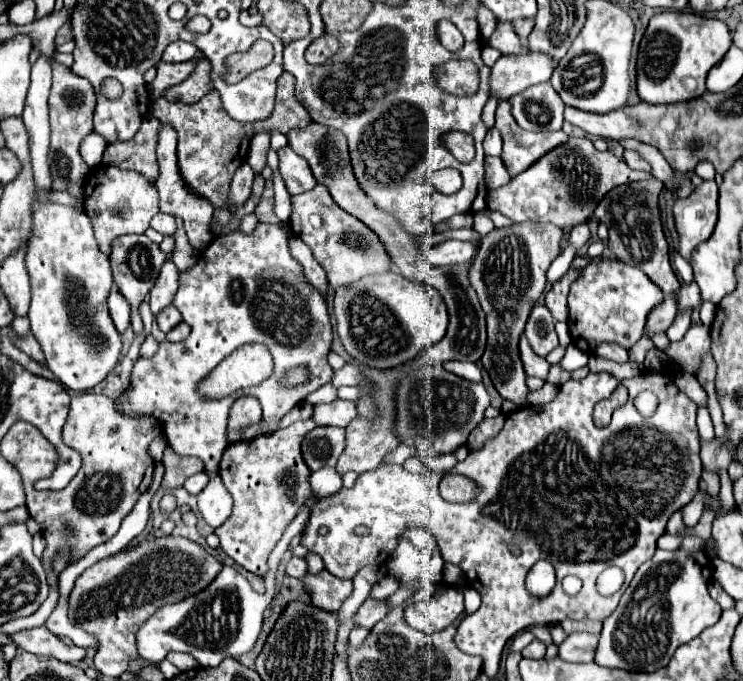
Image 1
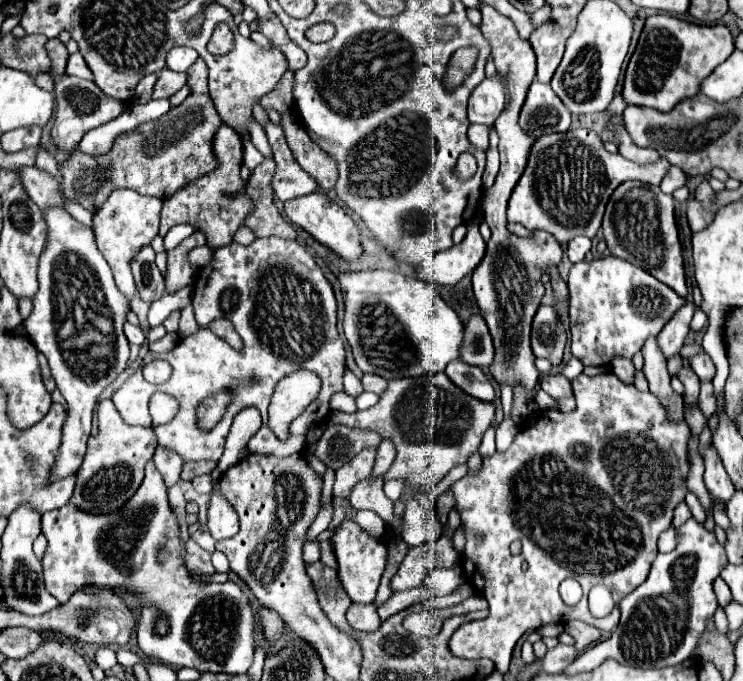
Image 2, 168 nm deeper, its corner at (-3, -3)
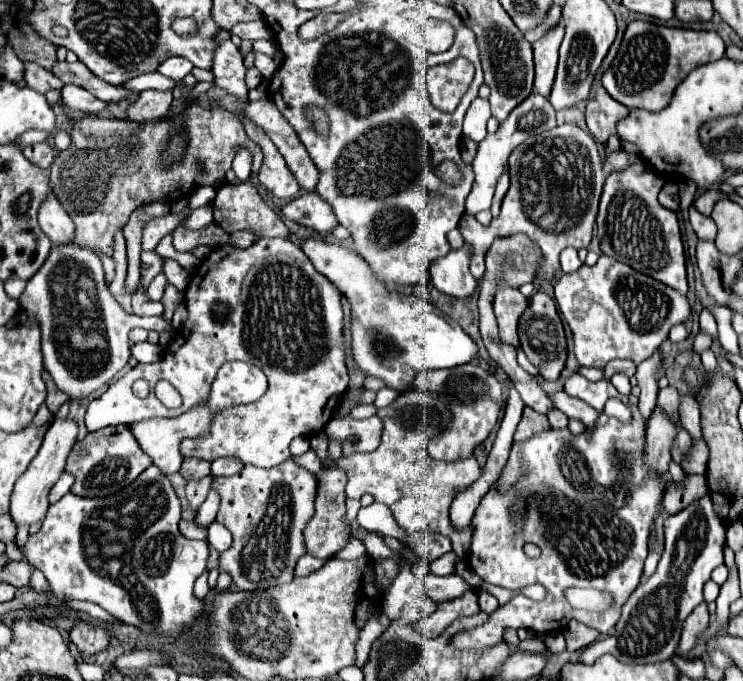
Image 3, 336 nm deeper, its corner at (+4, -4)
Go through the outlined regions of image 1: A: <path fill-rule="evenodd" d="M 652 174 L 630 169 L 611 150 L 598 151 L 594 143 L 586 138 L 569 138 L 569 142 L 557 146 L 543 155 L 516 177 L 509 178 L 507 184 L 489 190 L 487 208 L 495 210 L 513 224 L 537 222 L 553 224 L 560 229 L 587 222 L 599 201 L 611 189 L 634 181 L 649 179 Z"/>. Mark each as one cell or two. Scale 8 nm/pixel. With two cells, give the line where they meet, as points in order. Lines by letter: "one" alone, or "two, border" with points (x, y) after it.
A: one

